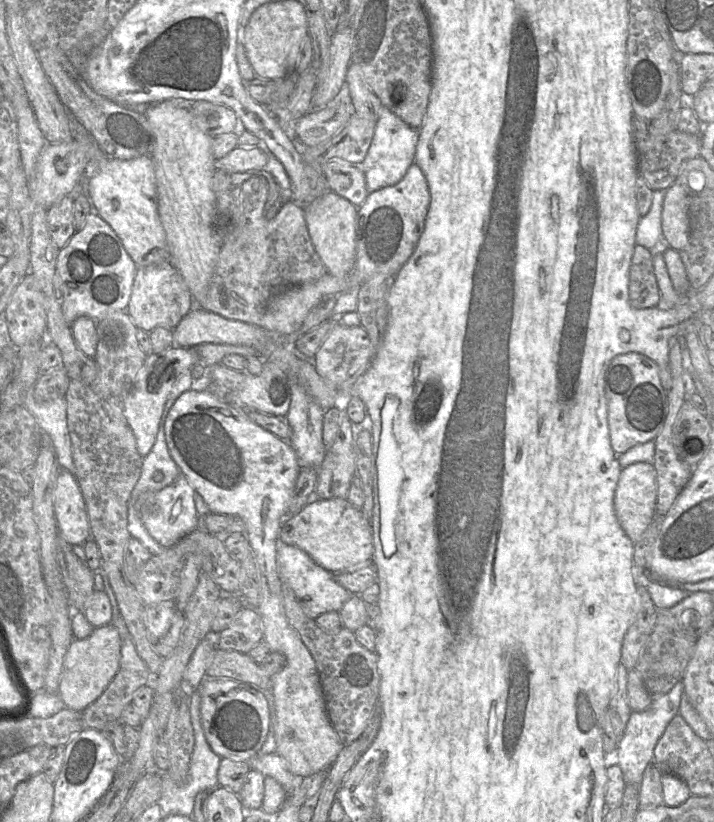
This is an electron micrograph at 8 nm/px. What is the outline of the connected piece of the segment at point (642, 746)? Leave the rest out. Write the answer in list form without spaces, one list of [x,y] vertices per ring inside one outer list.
[[[682,681],[677,682],[666,694],[652,695],[651,704],[646,710],[631,711],[625,731],[619,738],[617,748],[617,764],[622,770],[625,786],[640,785],[646,768],[653,763],[657,742],[664,734],[669,722],[679,714],[683,692],[684,684]]]

